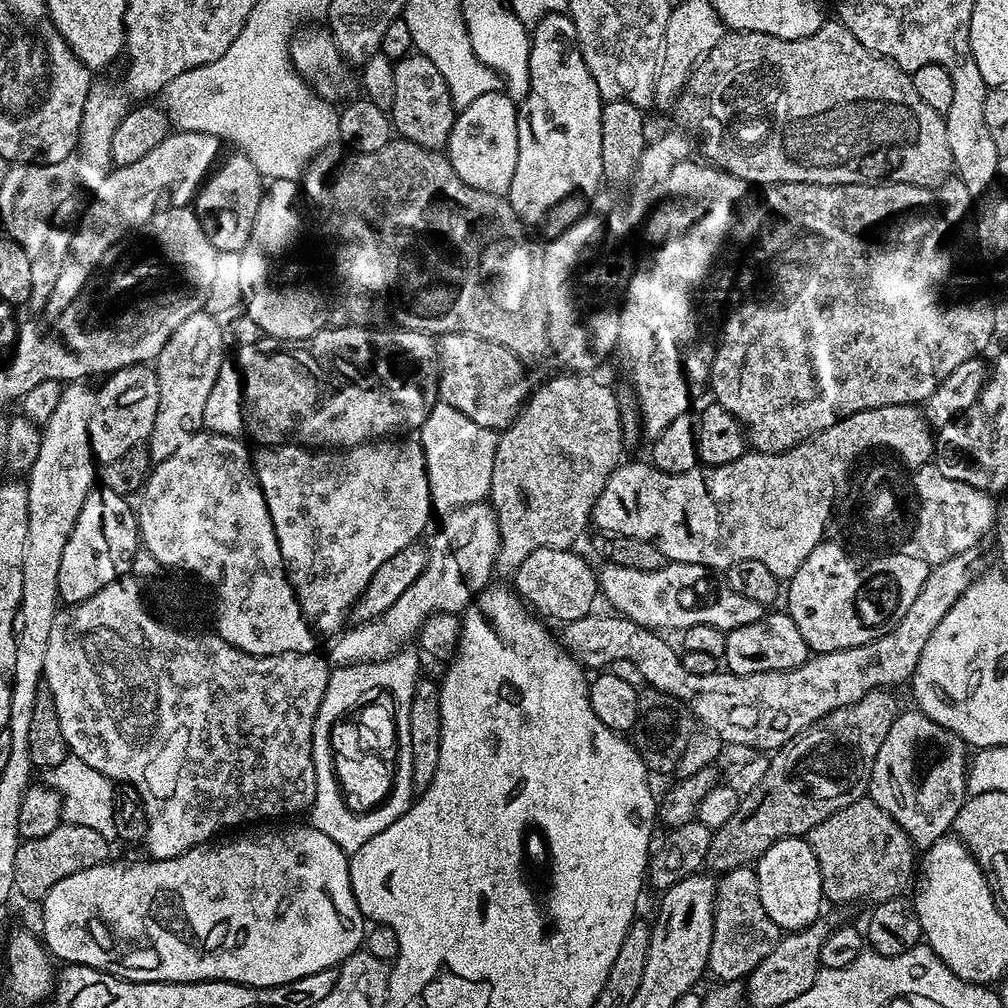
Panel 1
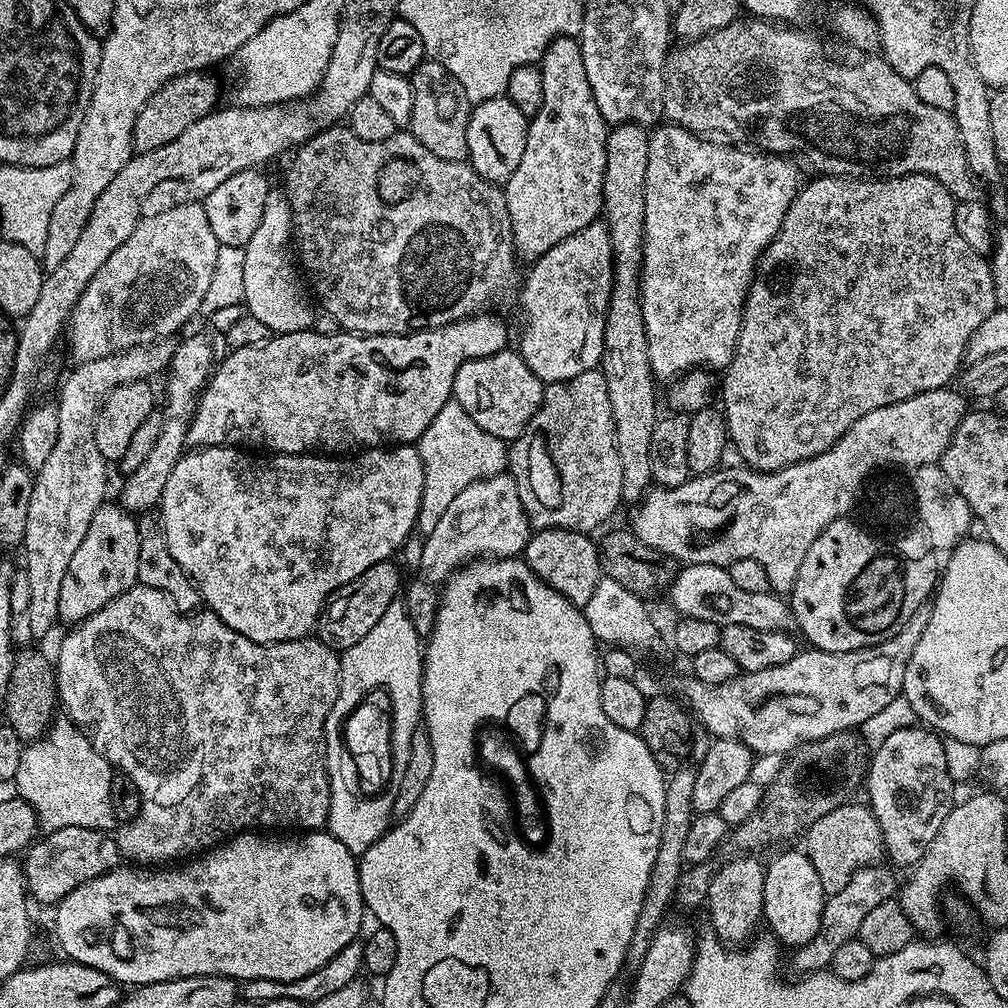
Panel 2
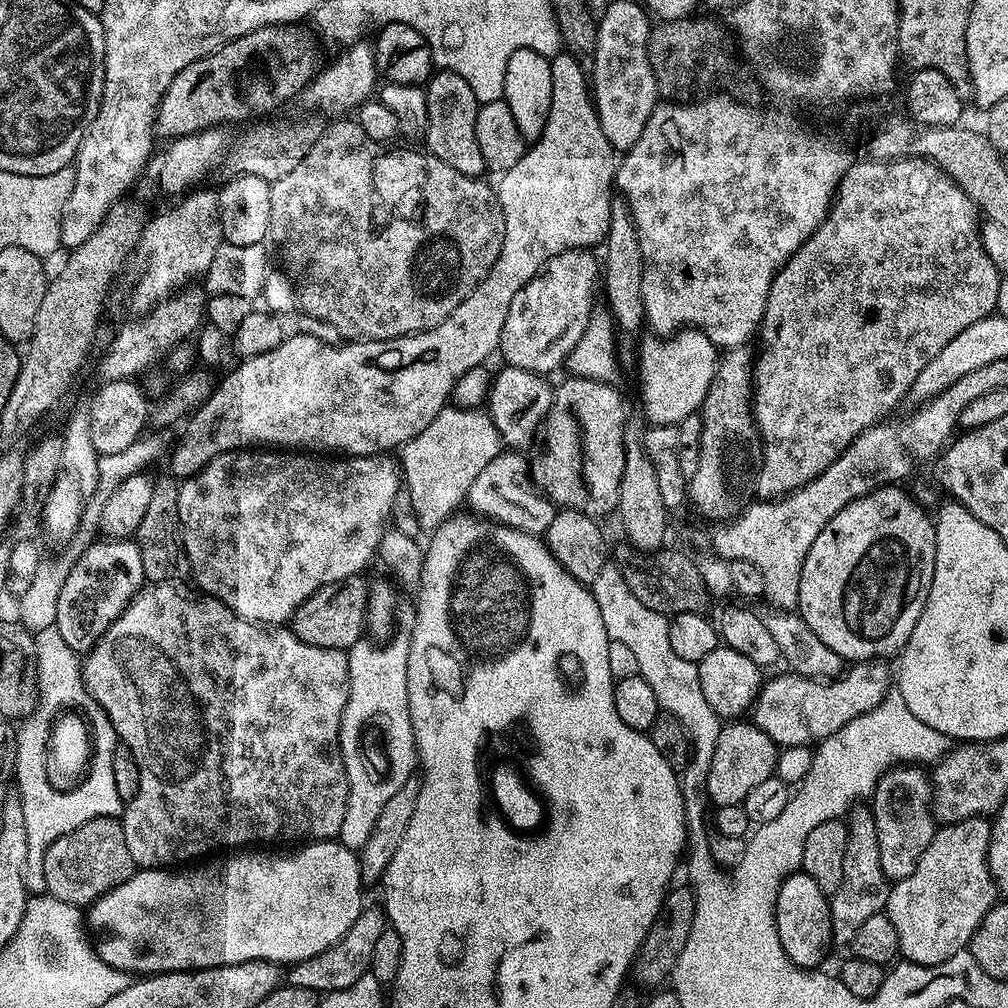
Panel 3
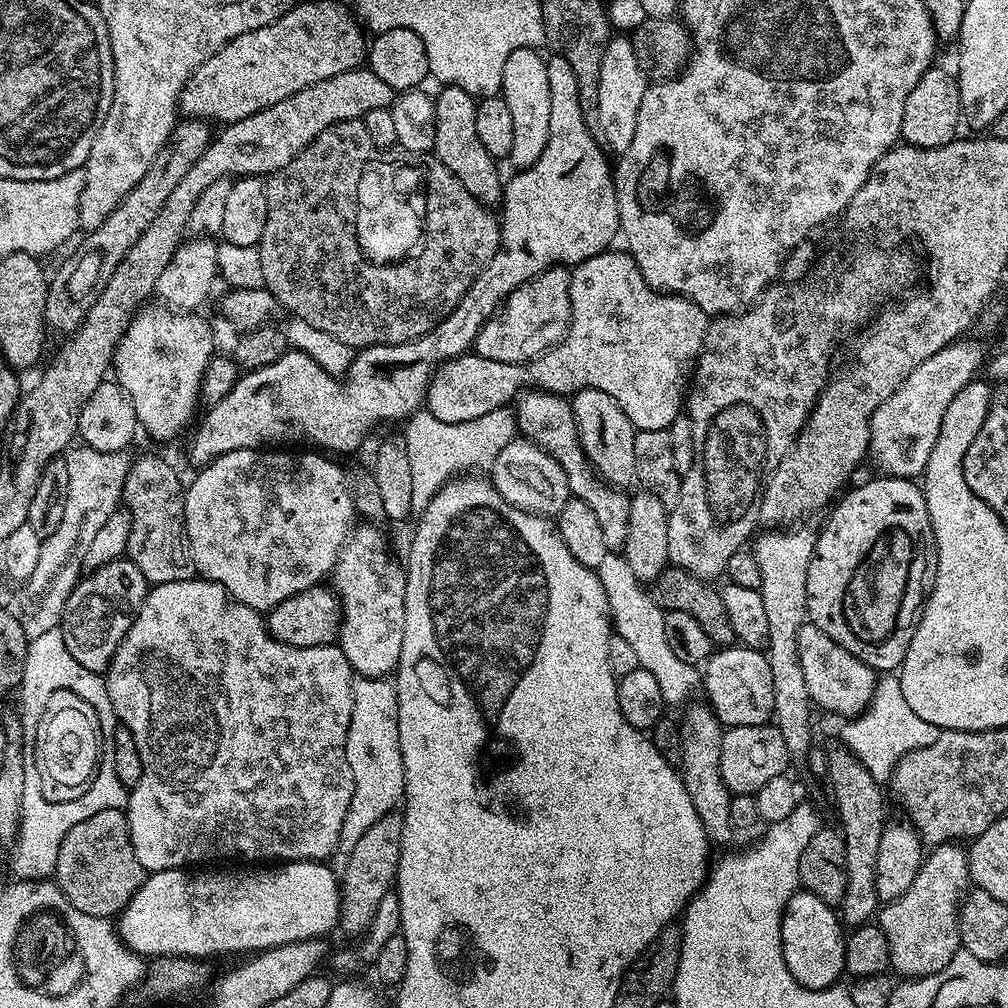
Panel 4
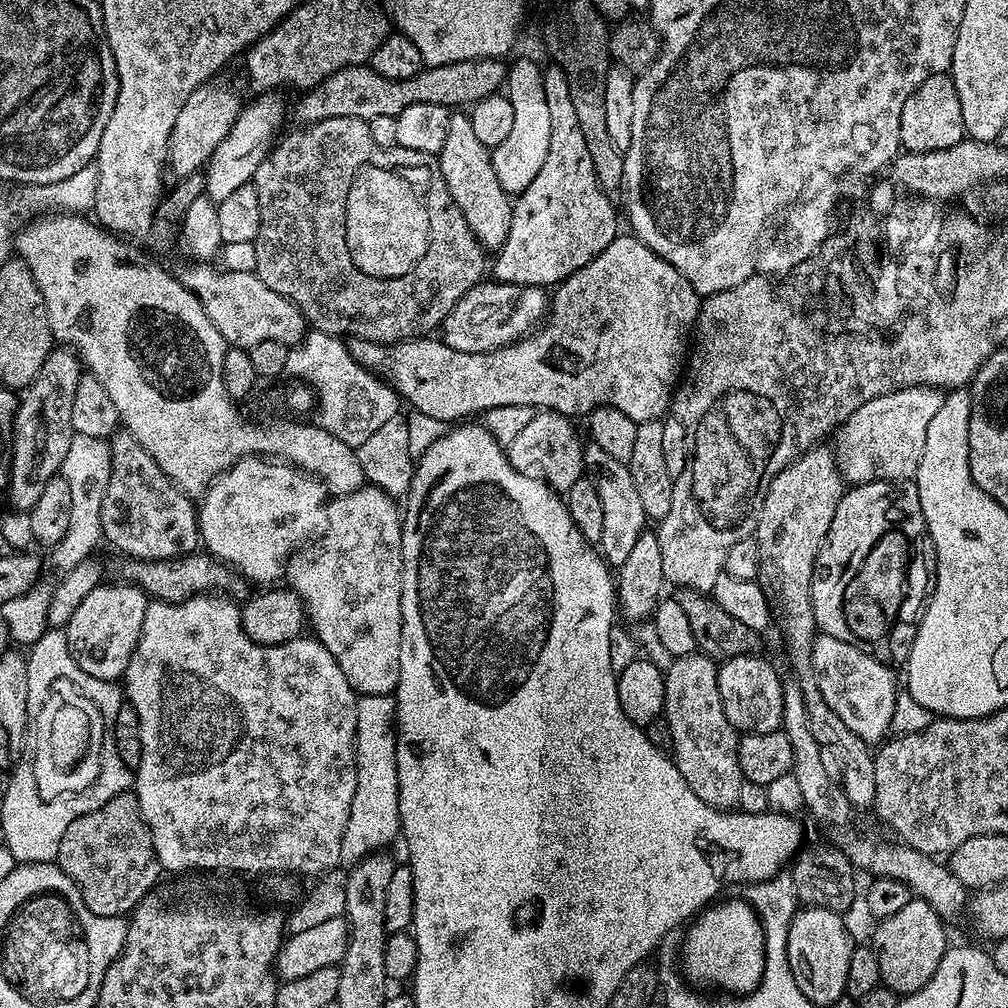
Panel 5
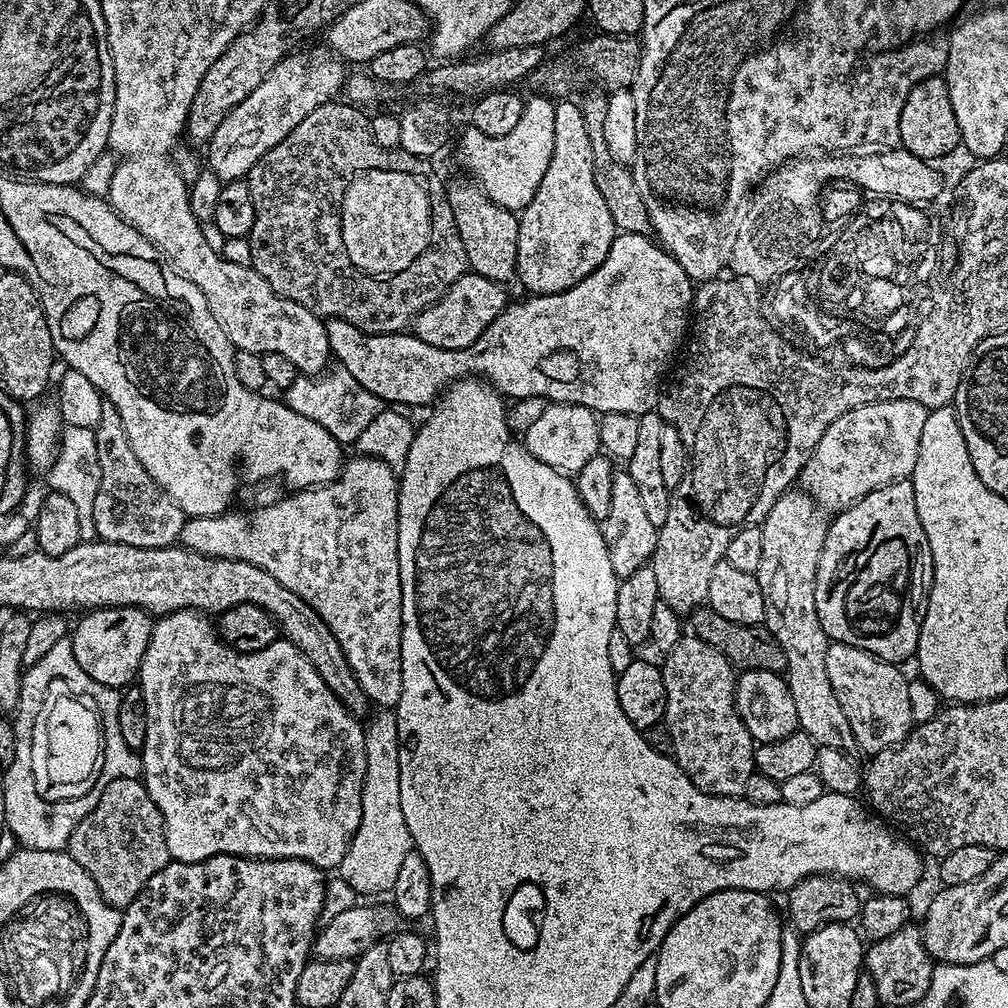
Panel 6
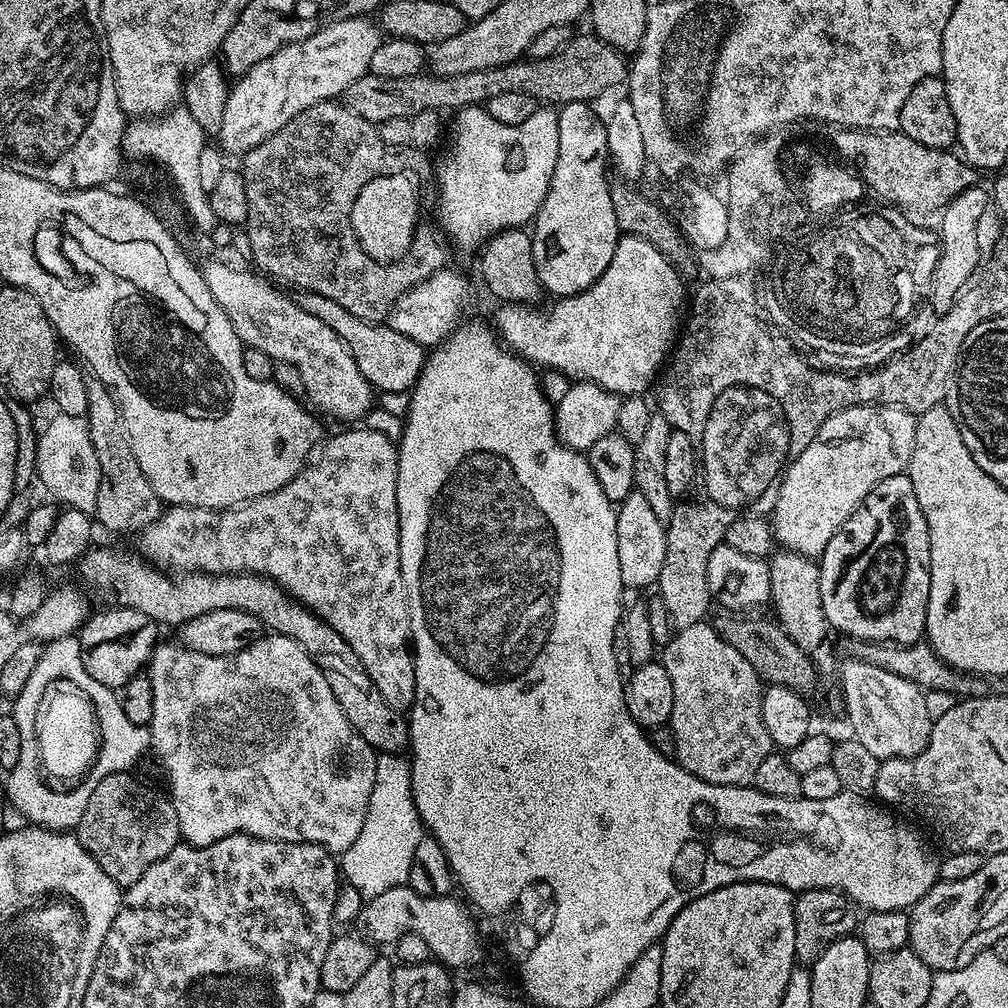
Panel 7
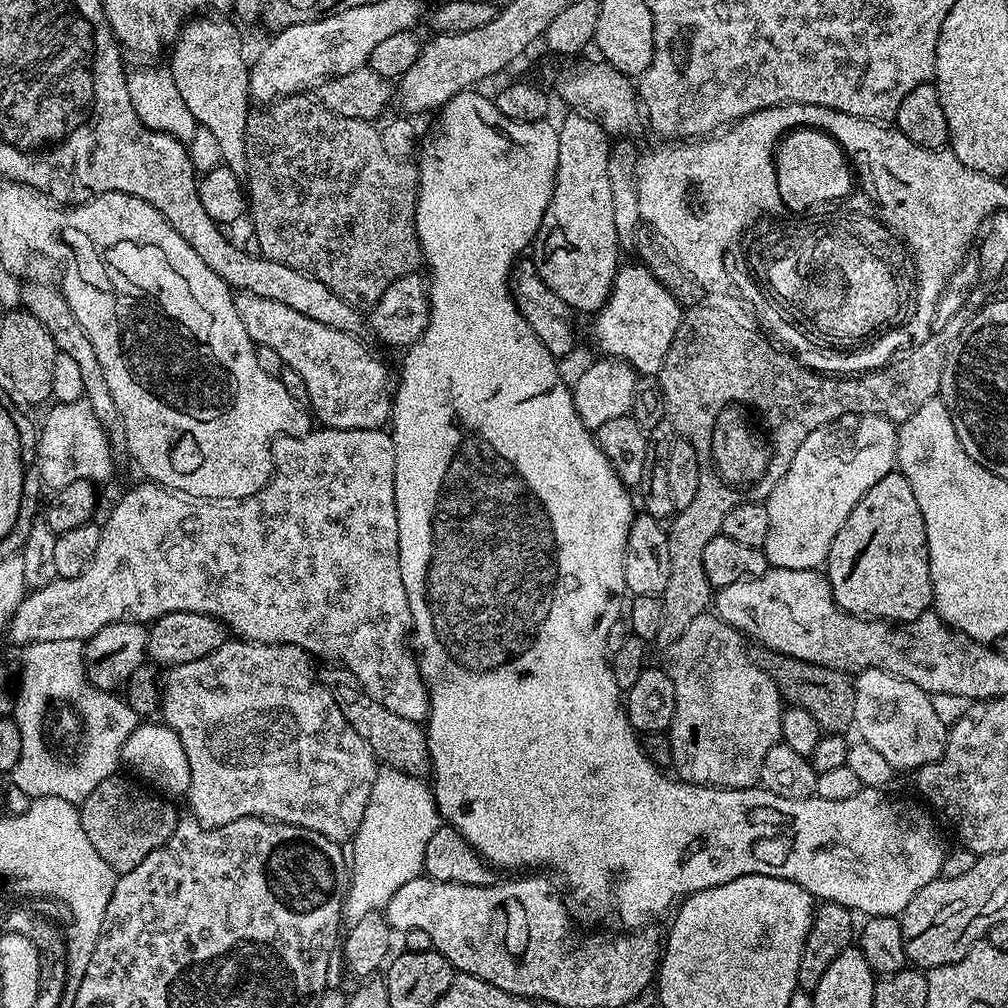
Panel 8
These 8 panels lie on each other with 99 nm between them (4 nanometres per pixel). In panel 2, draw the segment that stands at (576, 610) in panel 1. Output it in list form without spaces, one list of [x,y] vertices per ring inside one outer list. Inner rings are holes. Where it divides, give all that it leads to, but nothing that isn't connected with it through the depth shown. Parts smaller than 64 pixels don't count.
[[[542,528],[529,535],[522,558],[530,570],[558,590],[558,594],[565,596],[571,604],[583,606],[593,597],[594,588],[602,577],[600,550],[597,541],[592,538],[591,535],[565,528]]]

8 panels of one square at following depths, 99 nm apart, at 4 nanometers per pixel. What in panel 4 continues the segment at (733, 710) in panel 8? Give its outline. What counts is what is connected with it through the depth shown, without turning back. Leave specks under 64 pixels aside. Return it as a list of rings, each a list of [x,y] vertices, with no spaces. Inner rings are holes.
[[[707,703],[696,704],[684,717],[679,717],[680,729],[680,764],[686,794],[690,794],[690,802],[694,802],[694,810],[698,810],[698,818],[713,841],[728,840],[734,835],[730,822],[730,802],[733,795],[722,782],[720,773],[720,737],[722,725],[720,719],[712,713]]]

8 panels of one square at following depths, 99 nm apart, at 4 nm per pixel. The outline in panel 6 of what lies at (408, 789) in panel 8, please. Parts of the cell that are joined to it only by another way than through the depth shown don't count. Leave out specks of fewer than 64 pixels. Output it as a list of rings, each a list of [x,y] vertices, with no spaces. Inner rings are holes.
[[[380,710],[377,711],[377,716],[373,715],[371,719],[367,721],[364,729],[364,741],[366,742],[366,778],[364,779],[364,785],[362,786],[362,818],[358,822],[358,830],[354,834],[354,838],[350,842],[350,846],[346,850],[346,858],[342,858],[338,869],[338,875],[349,884],[356,892],[361,892],[361,897],[372,898],[375,892],[384,892],[384,894],[391,893],[394,886],[394,878],[398,878],[398,870],[402,867],[402,861],[406,859],[406,854],[410,854],[414,850],[412,842],[412,835],[410,830],[406,826],[406,817],[402,815],[402,786],[398,782],[398,754],[400,753],[400,743],[398,742],[398,726],[396,725],[396,713],[392,710]]]

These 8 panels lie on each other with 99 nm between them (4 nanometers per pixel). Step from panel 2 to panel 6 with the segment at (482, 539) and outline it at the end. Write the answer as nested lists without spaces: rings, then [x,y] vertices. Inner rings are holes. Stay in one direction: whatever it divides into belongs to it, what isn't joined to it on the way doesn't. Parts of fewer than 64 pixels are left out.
[[[549,403],[534,421],[534,426],[523,433],[522,440],[534,458],[546,462],[555,472],[574,474],[601,451],[600,421],[597,413],[586,406]]]

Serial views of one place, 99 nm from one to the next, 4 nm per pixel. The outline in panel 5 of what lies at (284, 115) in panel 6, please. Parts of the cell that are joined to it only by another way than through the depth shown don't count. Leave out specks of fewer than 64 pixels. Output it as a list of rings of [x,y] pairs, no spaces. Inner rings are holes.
[[[270,91],[257,95],[253,104],[245,103],[240,109],[234,126],[230,126],[230,134],[226,134],[218,150],[210,154],[202,175],[204,192],[216,205],[222,202],[222,198],[234,194],[238,186],[252,183],[252,175],[272,151],[274,141],[277,139],[276,131],[284,124],[284,100],[280,96],[283,95]]]

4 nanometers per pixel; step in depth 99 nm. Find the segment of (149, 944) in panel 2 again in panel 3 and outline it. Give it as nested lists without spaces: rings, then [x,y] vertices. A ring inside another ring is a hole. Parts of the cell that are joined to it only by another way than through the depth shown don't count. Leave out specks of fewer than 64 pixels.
[[[339,839],[314,840],[303,846],[296,846],[293,852],[276,852],[280,850],[264,850],[259,856],[256,850],[236,850],[224,854],[221,860],[208,864],[204,869],[192,868],[179,876],[167,867],[140,868],[132,873],[130,879],[114,886],[104,896],[100,896],[90,905],[86,912],[86,928],[94,937],[94,947],[97,955],[106,960],[112,967],[124,969],[129,974],[155,974],[158,972],[190,972],[198,968],[217,968],[218,966],[234,966],[242,962],[269,960],[271,964],[291,966],[298,962],[306,962],[306,958],[314,958],[326,950],[330,950],[354,926],[362,909],[365,907],[364,891],[366,885],[360,878],[360,857],[351,848],[341,844]]]

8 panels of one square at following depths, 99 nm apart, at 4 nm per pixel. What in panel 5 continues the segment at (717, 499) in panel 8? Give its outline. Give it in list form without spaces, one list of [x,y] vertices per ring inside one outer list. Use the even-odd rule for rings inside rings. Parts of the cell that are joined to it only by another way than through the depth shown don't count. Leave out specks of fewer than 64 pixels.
[[[666,514],[666,518],[659,521],[655,529],[658,546],[662,550],[662,574],[665,581],[676,588],[693,588],[699,592],[711,593],[714,582],[718,582],[720,573],[724,570],[730,546],[740,540],[742,533],[716,532],[713,528],[708,528],[704,520],[691,520],[687,534],[680,532],[677,536],[672,536],[673,530],[671,514]]]

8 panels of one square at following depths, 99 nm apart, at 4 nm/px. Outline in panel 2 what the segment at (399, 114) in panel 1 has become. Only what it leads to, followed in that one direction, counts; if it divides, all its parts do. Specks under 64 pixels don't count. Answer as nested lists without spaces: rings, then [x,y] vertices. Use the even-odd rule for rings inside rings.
[[[425,58],[410,76],[414,90],[414,106],[412,107],[412,123],[410,133],[430,154],[438,154],[450,162],[467,161],[466,126],[470,122],[473,105],[466,98],[466,90],[462,90],[462,82],[446,70],[446,66],[437,60]]]

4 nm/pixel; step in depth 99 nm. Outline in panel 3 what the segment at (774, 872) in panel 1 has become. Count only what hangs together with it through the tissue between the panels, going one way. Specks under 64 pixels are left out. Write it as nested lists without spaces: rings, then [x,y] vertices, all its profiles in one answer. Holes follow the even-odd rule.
[[[797,870],[788,875],[778,890],[778,902],[776,903],[776,925],[778,926],[778,938],[782,942],[782,950],[786,950],[788,957],[800,968],[816,970],[827,954],[832,943],[832,915],[828,909],[829,897],[810,878],[810,874],[803,870]]]

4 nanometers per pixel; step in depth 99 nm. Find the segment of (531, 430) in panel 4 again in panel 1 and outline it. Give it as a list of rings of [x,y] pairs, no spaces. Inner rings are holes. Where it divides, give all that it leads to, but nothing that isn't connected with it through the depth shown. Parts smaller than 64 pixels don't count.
[[[448,332],[438,340],[438,396],[441,401],[454,410],[462,410],[470,422],[478,422],[478,426],[486,426],[493,430],[503,430],[511,426],[516,417],[524,410],[530,395],[526,366],[506,346],[498,346],[498,342],[483,340],[470,334]]]

